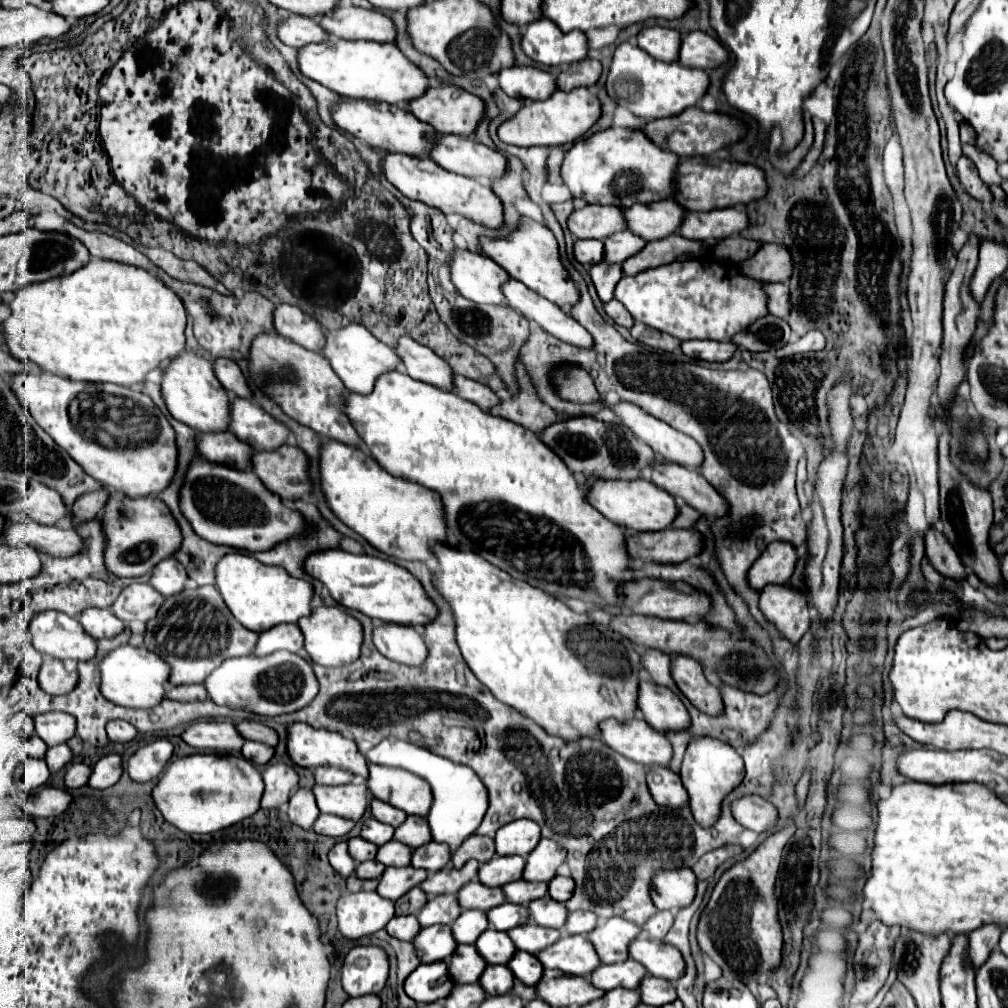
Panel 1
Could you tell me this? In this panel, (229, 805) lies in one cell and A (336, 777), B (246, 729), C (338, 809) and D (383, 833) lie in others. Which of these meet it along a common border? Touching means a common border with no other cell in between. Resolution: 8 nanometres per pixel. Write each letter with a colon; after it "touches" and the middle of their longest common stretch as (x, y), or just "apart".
A: apart
B: apart
C: apart
D: apart

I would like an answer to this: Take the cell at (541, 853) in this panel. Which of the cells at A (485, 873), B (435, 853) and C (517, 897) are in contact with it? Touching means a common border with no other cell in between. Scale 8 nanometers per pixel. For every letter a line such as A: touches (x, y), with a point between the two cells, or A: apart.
A: touches (522, 867)
B: apart
C: touches (534, 881)

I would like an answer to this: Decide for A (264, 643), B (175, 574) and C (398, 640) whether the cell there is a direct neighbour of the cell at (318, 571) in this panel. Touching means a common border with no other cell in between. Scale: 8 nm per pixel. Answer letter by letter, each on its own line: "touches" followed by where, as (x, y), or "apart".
A: apart
B: apart
C: touches (398, 623)

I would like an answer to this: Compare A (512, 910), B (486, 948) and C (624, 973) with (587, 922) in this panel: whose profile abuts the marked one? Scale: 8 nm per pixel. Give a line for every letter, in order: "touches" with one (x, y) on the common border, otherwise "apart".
A: apart
B: apart
C: apart

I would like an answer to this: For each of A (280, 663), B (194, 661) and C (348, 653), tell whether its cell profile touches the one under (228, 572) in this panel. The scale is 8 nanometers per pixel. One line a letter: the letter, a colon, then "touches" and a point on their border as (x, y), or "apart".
A: apart
B: touches (233, 615)
C: touches (304, 615)

